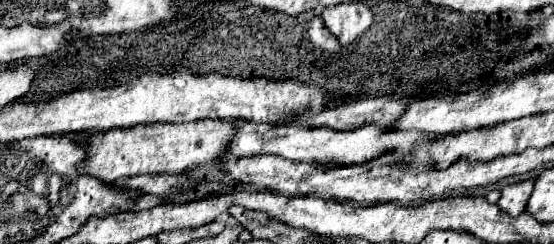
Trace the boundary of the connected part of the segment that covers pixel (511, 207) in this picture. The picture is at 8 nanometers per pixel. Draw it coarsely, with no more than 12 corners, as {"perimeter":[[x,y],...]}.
{"perimeter":[[533,181],[505,185],[497,207],[519,217],[525,211]]}

